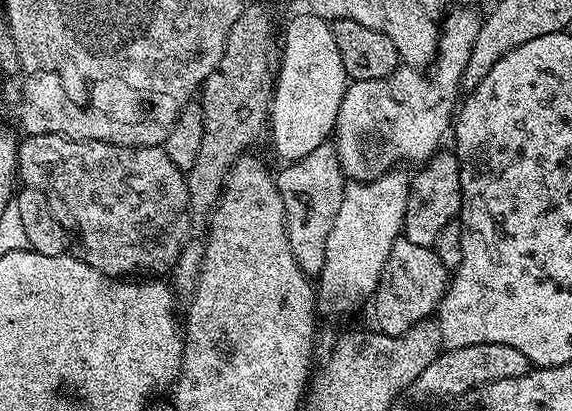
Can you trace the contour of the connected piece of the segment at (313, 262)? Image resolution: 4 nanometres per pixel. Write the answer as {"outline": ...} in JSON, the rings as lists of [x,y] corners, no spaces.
{"outline":[[[332,144],[314,148],[310,156],[302,156],[283,168],[285,170],[277,173],[275,179],[284,205],[290,252],[294,252],[294,260],[298,260],[298,268],[302,268],[304,274],[318,276],[326,264],[326,239],[330,236],[330,228],[334,228],[338,207],[342,205],[346,185],[344,169],[340,167],[335,145]]]}

